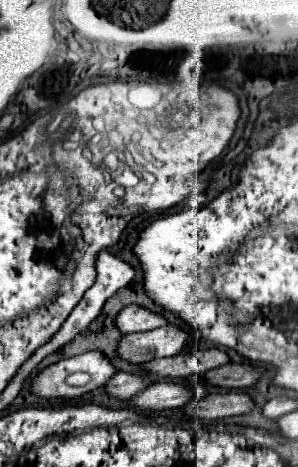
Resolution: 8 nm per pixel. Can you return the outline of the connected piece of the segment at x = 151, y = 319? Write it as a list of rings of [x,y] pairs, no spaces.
[[[126,305],[114,319],[116,329],[126,335],[126,333],[140,333],[140,331],[150,331],[156,327],[166,325],[166,319],[162,315],[150,313],[144,307],[138,305]]]

